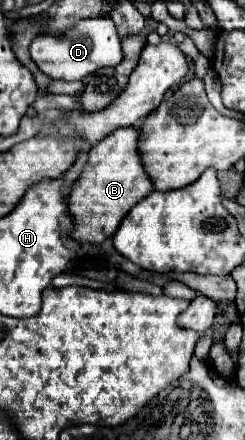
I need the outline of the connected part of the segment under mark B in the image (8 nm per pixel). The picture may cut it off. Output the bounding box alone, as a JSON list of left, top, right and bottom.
[68,128,154,242]

